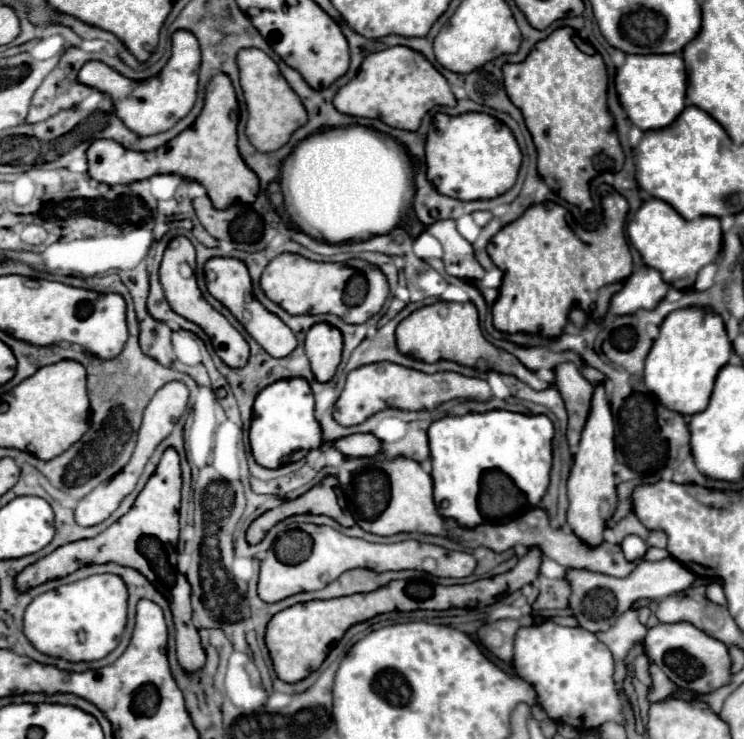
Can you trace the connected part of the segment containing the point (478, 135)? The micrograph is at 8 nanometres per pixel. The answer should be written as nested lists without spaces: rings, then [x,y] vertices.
[[[470,111],[456,117],[438,113],[430,125],[426,141],[428,179],[448,197],[462,201],[494,199],[514,185],[522,163],[522,151],[520,157],[518,151],[518,143],[508,125],[488,113]]]

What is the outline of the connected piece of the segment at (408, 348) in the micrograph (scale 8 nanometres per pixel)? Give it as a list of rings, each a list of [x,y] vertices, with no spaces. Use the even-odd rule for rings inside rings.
[[[436,301],[434,305],[426,305],[422,309],[416,309],[412,315],[408,315],[396,329],[396,341],[398,349],[406,355],[412,355],[416,359],[422,359],[426,363],[434,363],[438,359],[456,361],[468,367],[476,367],[480,371],[498,371],[498,373],[510,373],[516,375],[520,381],[528,383],[532,389],[546,389],[548,383],[540,381],[530,369],[526,369],[516,357],[512,363],[510,353],[498,353],[498,349],[488,343],[480,331],[478,311],[474,303],[448,303],[448,301]]]

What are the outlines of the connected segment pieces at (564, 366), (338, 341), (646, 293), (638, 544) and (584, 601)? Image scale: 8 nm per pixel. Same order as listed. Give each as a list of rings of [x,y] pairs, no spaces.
[[[560,363],[554,367],[556,389],[562,395],[568,411],[568,431],[566,439],[570,447],[576,447],[580,441],[580,431],[588,419],[590,401],[594,393],[594,385],[586,381],[580,369],[574,363]]]
[[[316,323],[306,335],[306,355],[318,381],[330,381],[342,355],[342,333],[328,323]]]
[[[642,267],[632,273],[622,289],[612,297],[608,313],[630,315],[638,309],[654,309],[666,295],[668,285],[662,281],[660,273],[652,267]]]
[[[630,535],[622,541],[622,551],[624,551],[624,557],[628,561],[636,561],[636,557],[644,557],[646,551],[648,551],[648,545],[646,541],[642,541],[640,537],[636,535]]]
[[[674,557],[656,561],[656,563],[642,559],[636,563],[634,571],[622,579],[612,577],[612,575],[602,575],[596,571],[576,571],[576,569],[570,569],[566,573],[566,579],[572,585],[572,595],[570,595],[572,615],[578,619],[578,625],[582,629],[592,631],[592,633],[610,629],[616,623],[616,619],[632,607],[634,601],[638,601],[638,599],[662,599],[662,597],[668,597],[672,593],[688,589],[696,581],[694,573],[690,569],[686,569],[682,563],[678,563]]]

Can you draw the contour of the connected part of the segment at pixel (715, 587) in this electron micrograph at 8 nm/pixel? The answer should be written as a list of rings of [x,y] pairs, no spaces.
[[[711,583],[706,587],[706,596],[710,601],[718,603],[718,605],[726,605],[726,597],[724,597],[723,587],[719,583]]]

